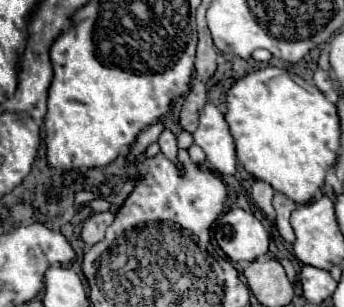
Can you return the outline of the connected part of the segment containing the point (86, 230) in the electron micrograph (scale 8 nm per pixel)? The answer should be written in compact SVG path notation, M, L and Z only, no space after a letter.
M99 212L99 214L93 214L85 224L83 224L83 230L81 230L81 238L87 246L95 244L95 242L101 242L105 238L105 230L111 226L113 222L113 214L111 212Z

